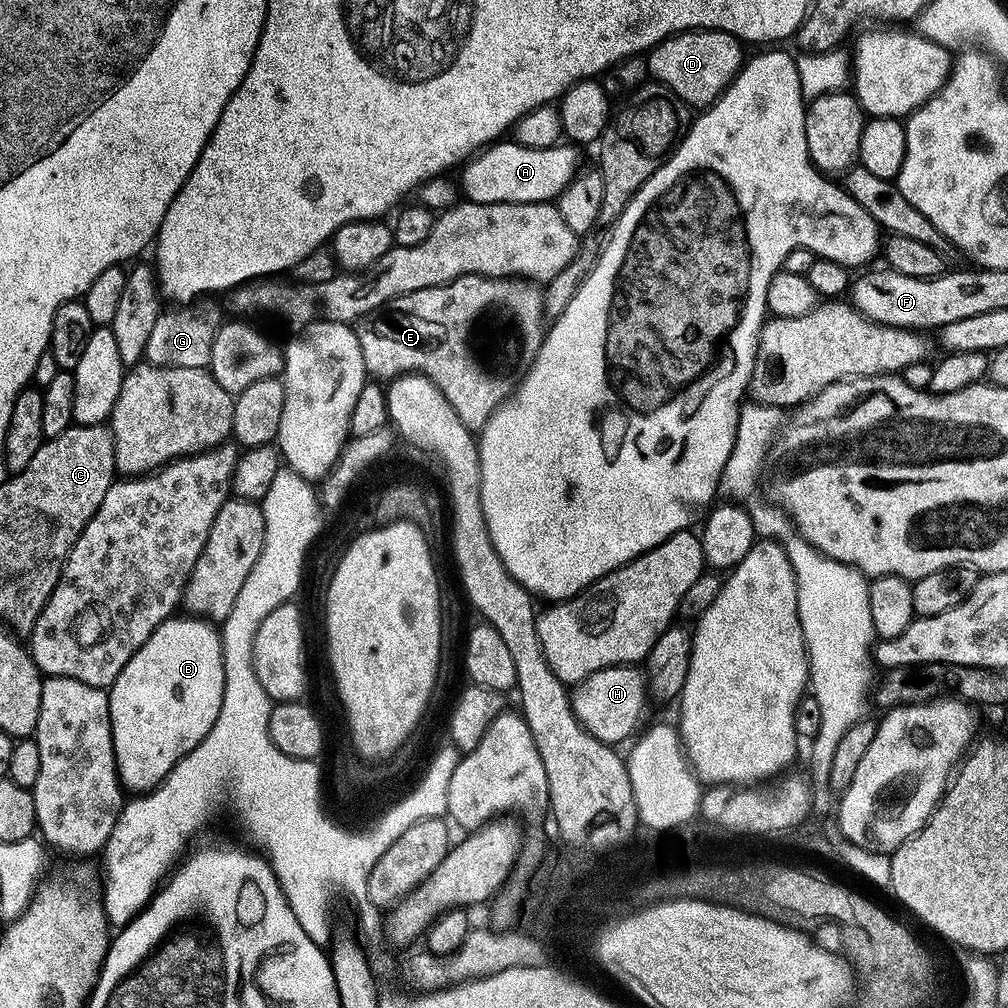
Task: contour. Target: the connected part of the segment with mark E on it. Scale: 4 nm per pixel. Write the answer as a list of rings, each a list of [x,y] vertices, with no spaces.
[[[459,276],[457,280],[451,280],[448,284],[434,286],[426,290],[418,290],[417,292],[394,298],[390,303],[384,304],[381,308],[376,308],[374,311],[367,312],[365,316],[360,317],[359,320],[355,321],[354,329],[357,338],[361,342],[362,354],[364,355],[364,370],[369,377],[391,382],[396,377],[405,374],[428,376],[440,387],[442,394],[446,394],[450,406],[454,406],[458,418],[462,418],[462,422],[466,427],[479,430],[496,413],[497,408],[516,391],[524,373],[536,361],[536,355],[546,335],[544,293],[539,283],[515,276]]]

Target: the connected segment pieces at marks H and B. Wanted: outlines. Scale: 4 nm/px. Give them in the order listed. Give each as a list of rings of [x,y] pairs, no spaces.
[[[635,665],[606,667],[584,679],[571,689],[572,713],[580,719],[584,729],[609,746],[627,738],[634,731],[648,703],[647,677]]]
[[[169,618],[158,625],[107,689],[116,769],[121,785],[132,794],[143,794],[161,784],[174,765],[210,734],[218,710],[222,710],[224,667],[217,625],[203,618],[176,619]]]

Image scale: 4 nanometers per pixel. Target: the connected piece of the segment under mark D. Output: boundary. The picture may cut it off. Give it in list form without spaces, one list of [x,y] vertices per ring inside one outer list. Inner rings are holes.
[[[718,28],[678,32],[668,36],[647,53],[648,70],[653,81],[664,84],[678,98],[696,110],[703,110],[720,99],[725,88],[739,74],[746,59],[741,41]]]

